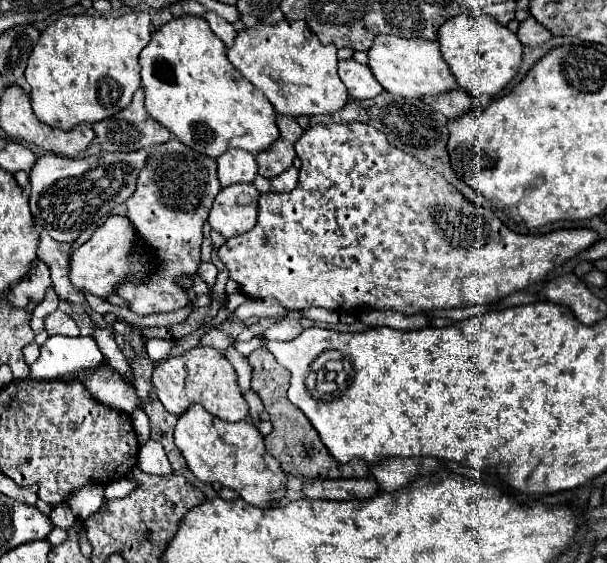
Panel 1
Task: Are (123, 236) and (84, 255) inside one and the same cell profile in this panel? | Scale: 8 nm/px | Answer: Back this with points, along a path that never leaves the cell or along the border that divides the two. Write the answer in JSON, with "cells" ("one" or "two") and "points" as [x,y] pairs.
{"cells":"one","points":[[94,253]]}

